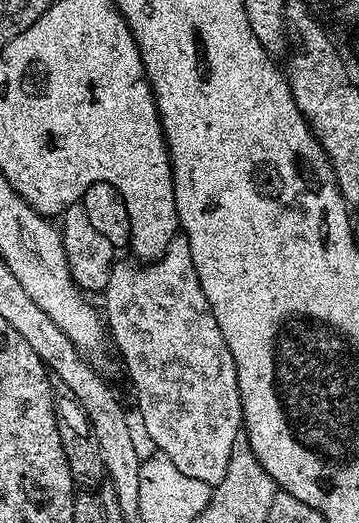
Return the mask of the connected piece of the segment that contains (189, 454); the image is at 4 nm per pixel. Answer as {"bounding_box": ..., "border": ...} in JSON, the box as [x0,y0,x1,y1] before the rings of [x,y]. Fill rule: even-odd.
{"bounding_box":[101,235,243,486],"border":[[[176,235],[161,258],[144,263],[130,264],[120,259],[113,266],[109,282],[101,293],[105,324],[110,339],[112,336],[119,347],[127,376],[135,387],[139,416],[148,438],[181,474],[189,474],[189,478],[197,478],[197,482],[214,486],[225,476],[233,438],[243,428],[237,366],[233,354],[229,354],[229,346],[225,346],[225,338],[221,338],[221,326],[217,326],[217,318],[213,318],[205,290],[201,290],[201,278],[197,278],[197,266],[193,266],[186,236]]]}

